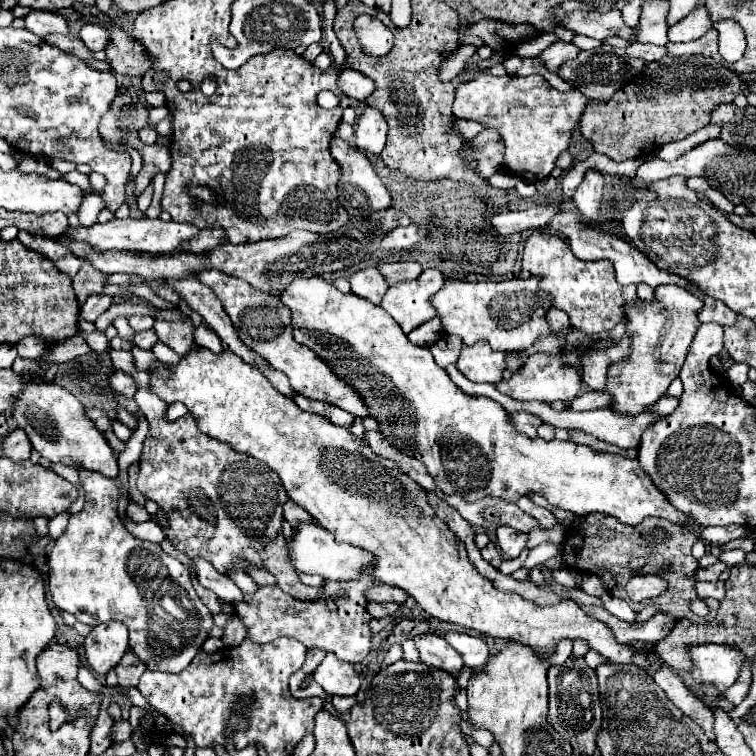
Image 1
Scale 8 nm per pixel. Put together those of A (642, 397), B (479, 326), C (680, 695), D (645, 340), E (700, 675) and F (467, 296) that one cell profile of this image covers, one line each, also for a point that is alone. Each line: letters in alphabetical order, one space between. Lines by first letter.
A D
B F
C
E

